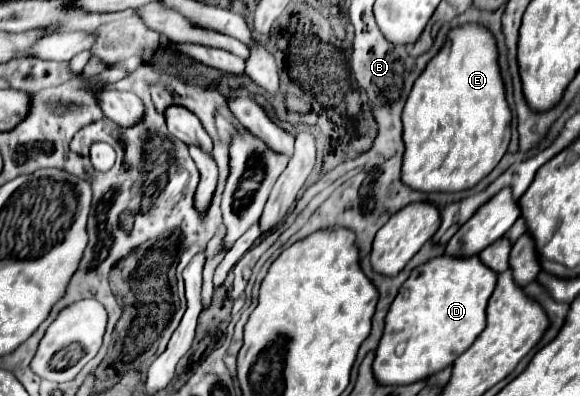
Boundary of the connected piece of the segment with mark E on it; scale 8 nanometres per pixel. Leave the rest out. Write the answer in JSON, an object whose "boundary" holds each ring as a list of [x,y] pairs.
{"boundary":[[[464,25],[462,29],[452,29],[448,33],[446,45],[416,79],[404,105],[404,185],[422,193],[460,193],[478,185],[500,163],[510,143],[512,113],[504,97],[504,83],[500,79],[496,57],[496,41],[486,27]]]}

